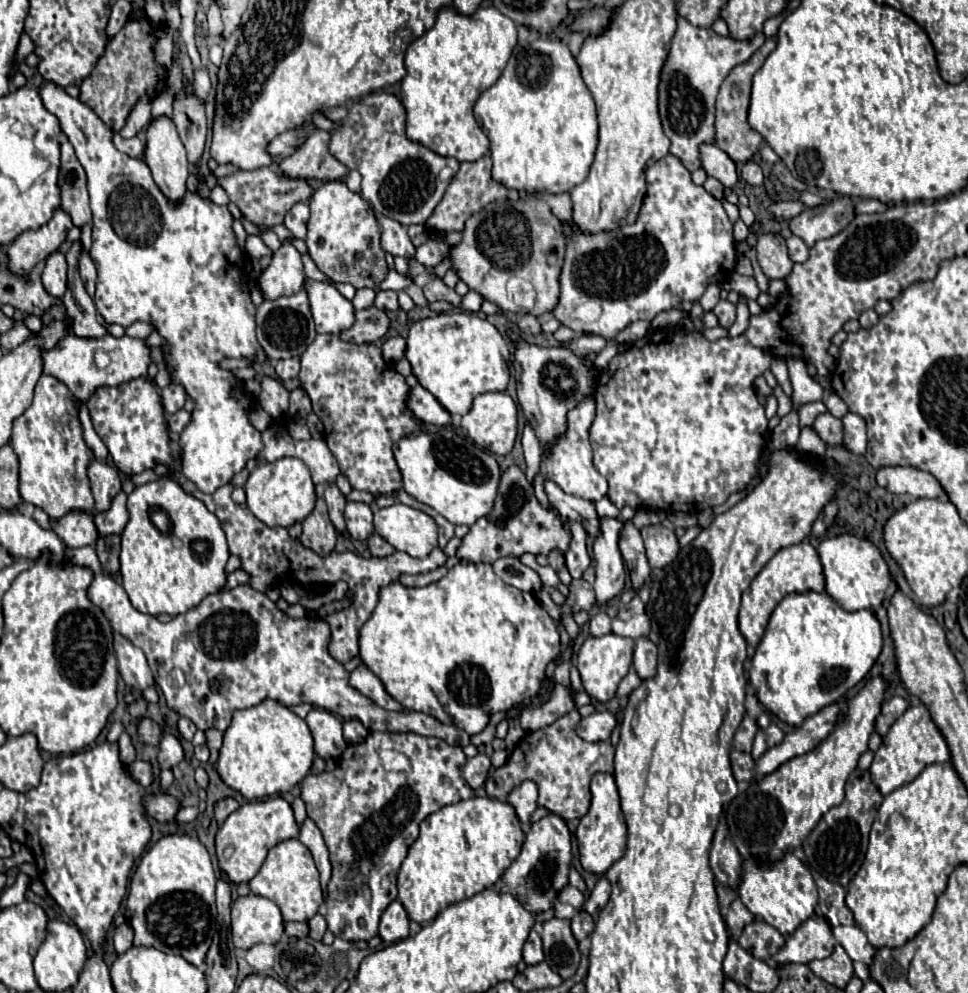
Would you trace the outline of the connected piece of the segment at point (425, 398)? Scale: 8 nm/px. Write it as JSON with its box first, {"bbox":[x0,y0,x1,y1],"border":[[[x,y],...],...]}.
{"bbox":[406,386,450,426],"border":[[[422,386],[410,388],[408,398],[406,398],[406,406],[412,412],[412,416],[424,424],[434,424],[434,426],[448,426],[450,424],[450,414]]]}

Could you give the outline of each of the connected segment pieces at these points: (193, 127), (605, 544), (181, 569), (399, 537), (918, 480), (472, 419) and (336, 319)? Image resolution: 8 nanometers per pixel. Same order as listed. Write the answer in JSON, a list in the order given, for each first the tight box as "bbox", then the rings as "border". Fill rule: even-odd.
[{"bbox":[174,96,206,168],"border":[[[176,96],[174,102],[174,124],[180,132],[180,140],[186,148],[190,166],[198,168],[202,162],[202,152],[206,144],[206,116],[198,98],[194,96]]]},{"bbox":[594,520,626,608],"border":[[[600,520],[600,536],[594,542],[596,558],[596,606],[604,608],[612,598],[624,592],[626,568],[618,550],[618,530],[622,528],[620,520]]]},{"bbox":[120,476,230,616],"border":[[[162,476],[134,488],[128,496],[128,514],[130,520],[121,534],[120,574],[136,610],[152,616],[178,616],[224,586],[224,566],[230,554],[220,522],[176,480]],[[156,514],[164,514],[166,524],[158,526],[154,522]]]},{"bbox":[374,504,438,558],"border":[[[394,504],[388,508],[376,510],[374,512],[374,528],[396,550],[408,552],[414,558],[426,558],[432,552],[432,548],[438,546],[438,526],[436,526],[434,518],[430,518],[422,510],[416,510],[416,508],[410,508],[404,504]]]},{"bbox":[876,466,942,498],"border":[[[884,466],[876,472],[878,486],[892,494],[910,494],[912,498],[934,498],[942,496],[940,482],[924,470],[904,466]]]},{"bbox":[460,392,518,456],"border":[[[486,392],[474,398],[474,404],[466,416],[462,416],[460,428],[466,436],[470,436],[478,446],[502,456],[508,454],[514,446],[518,434],[518,406],[510,398],[508,392]]]},{"bbox":[306,282,354,334],"border":[[[308,282],[306,292],[318,334],[340,334],[354,324],[352,302],[348,302],[334,286]]]}]

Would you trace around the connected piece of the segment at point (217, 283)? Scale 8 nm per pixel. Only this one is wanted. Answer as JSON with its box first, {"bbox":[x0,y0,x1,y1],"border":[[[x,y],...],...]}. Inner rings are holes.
{"bbox":[40,82,262,492],"border":[[[44,82],[40,86],[40,98],[46,110],[60,120],[60,128],[72,142],[76,156],[88,176],[90,208],[94,216],[90,256],[98,270],[94,304],[108,324],[130,326],[136,320],[144,320],[152,322],[158,334],[166,338],[168,368],[174,372],[174,382],[182,384],[188,396],[196,402],[192,414],[194,424],[188,424],[180,434],[180,472],[192,480],[198,490],[216,492],[246,466],[248,458],[256,458],[262,450],[260,432],[248,422],[248,412],[254,404],[254,396],[244,392],[242,382],[236,380],[230,372],[218,368],[222,358],[252,358],[260,352],[254,322],[256,308],[250,300],[250,294],[242,292],[238,284],[238,276],[246,266],[246,254],[236,246],[232,232],[234,218],[226,206],[218,206],[212,200],[204,200],[190,192],[182,204],[172,204],[154,184],[146,162],[116,150],[112,144],[114,130],[108,128],[100,116],[88,108],[88,104],[72,98],[62,86]]]}

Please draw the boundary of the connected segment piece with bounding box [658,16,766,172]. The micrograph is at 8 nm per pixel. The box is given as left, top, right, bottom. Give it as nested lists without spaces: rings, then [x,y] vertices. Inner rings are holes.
[[[678,16],[678,28],[670,44],[670,54],[660,72],[658,108],[664,134],[670,138],[670,154],[690,170],[700,168],[698,144],[714,142],[714,102],[720,84],[734,66],[744,64],[764,44],[766,36],[758,34],[752,42],[740,42],[718,36],[712,28],[696,28],[684,16]]]

